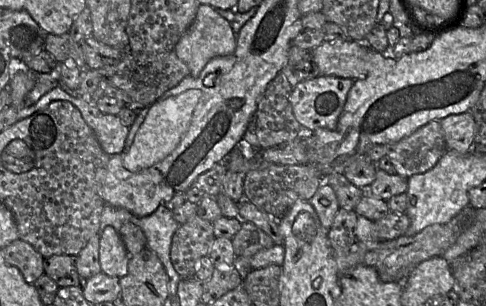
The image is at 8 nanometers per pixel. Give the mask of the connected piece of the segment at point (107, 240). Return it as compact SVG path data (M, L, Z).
M107 226L100 233L99 262L101 271L111 277L120 278L127 273L130 255L119 233Z

